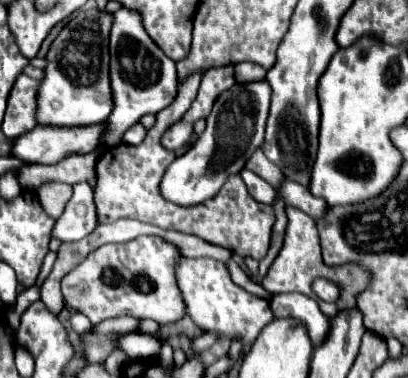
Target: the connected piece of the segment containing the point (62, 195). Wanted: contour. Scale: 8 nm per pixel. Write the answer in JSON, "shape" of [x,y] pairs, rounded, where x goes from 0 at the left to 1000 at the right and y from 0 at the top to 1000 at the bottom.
{"shape":[[[123,481],[93,497],[93,529],[98,545],[108,550],[108,561],[118,571],[142,577],[157,556],[157,540],[172,529],[176,513],[176,492],[172,487],[152,487],[152,481]]]}

